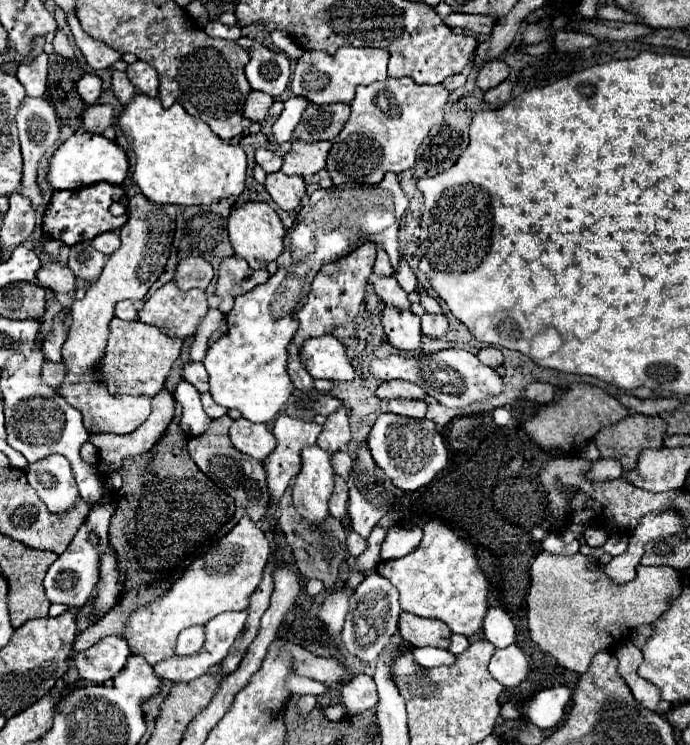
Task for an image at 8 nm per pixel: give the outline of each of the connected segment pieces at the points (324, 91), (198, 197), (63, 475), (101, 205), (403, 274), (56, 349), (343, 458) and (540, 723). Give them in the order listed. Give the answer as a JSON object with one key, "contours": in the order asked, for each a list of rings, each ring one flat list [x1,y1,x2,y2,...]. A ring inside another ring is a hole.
{"contours":[[[344,46,344,48,338,48,334,54,308,50,296,62,290,88,296,96,302,96,314,104,334,104,334,102,350,104,358,84,372,84,372,82,388,78,386,76,388,58,390,58,390,54,380,48]],[[136,94,132,102,118,116,118,124,128,138,130,148,136,154,136,166,132,174,132,182,136,182,142,194,150,202,158,204,180,204,180,206,210,206,222,198,236,198,244,192,246,182,246,154,240,146,226,144,220,140,206,122,192,118,182,106,172,104,170,108,162,108,158,98,150,98,144,94]],[[50,454,42,460,36,460,24,468,28,484,36,494,46,502,48,510,64,512,74,506,78,486,74,482,70,462,60,454]],[[98,182,98,184,86,186,82,190,58,190,58,192,54,192,54,196,48,204,48,210,44,214,44,232,50,238,56,238,56,240,72,246,72,244,84,242,84,240,92,240,98,234,118,230,126,224,128,214,112,216,110,206,114,202,126,204,128,198,126,198,126,192,122,190,122,186,114,186,108,182]],[[400,260,400,270,398,270,396,280,398,280,398,284,400,284,400,288,402,288,404,292,410,294,410,292,416,290,416,276,414,276,414,272,410,270,410,266,408,266,406,260]],[[58,314,56,316,56,322,54,322,54,330,48,334,44,346,42,346,42,352,44,352,44,358,48,362,60,362,62,360,62,344,66,340,66,326,64,326,64,320,66,320,66,314]],[[340,450,340,454,336,454,336,458,332,458,332,468,342,478,350,476,352,466,354,466,354,460,352,460,352,456,346,450]],[[566,686,544,688,526,702,526,718,538,728,554,728,562,720,570,696,572,692]]]}

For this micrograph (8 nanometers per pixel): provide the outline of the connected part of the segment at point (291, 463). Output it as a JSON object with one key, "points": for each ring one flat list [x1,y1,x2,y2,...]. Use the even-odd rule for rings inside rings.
{"points":[[278,416,272,432,278,440,278,446,264,460,264,468,268,474,268,490,272,494,272,500,276,502,288,488,290,480,302,468,300,450,316,444,316,438,322,432,322,426,316,422,304,422,292,416]]}

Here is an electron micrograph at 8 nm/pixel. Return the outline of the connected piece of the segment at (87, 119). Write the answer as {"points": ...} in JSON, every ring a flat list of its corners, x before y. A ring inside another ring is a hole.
{"points":[[94,104,84,112,84,128,92,134,102,134,108,126,114,124,114,106,110,104]]}

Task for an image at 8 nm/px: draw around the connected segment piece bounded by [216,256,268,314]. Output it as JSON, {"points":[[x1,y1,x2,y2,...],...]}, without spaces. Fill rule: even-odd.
{"points":[[230,256,224,258,220,264,218,272,218,282,216,282,216,294,222,298,218,308,228,314,234,306,234,298,256,288,258,284,264,284,268,280,266,270,252,270,248,262,240,256]]}

